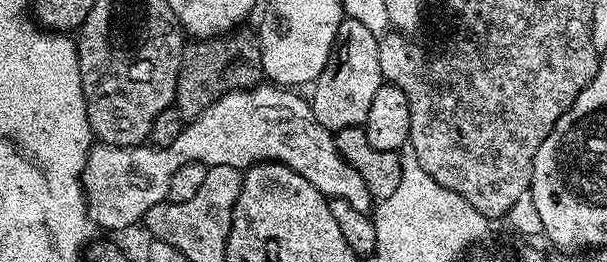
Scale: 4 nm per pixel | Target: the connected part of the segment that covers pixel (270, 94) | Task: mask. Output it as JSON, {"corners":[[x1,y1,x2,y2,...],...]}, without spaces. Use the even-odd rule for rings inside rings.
{"corners":[[261,84,251,90,235,90,223,94,210,108,206,108,185,125,182,132,170,144,154,146,106,146,93,145,88,151,88,159,84,165,82,181,84,183,84,199,88,201,88,214,97,227,104,230,124,230,127,226,143,223,146,212,154,208,154,204,165,201,168,197,170,180,182,164,200,162,204,166,233,166,243,171,258,162,281,162,286,168,294,168,298,176,306,176,318,192,331,200,346,200,357,212,371,215,374,203,370,196,370,188,366,188,366,180,358,176,355,168,350,168,346,160,338,152,333,131,327,130,312,111,311,101,307,97,299,98,299,93,275,84]]}

